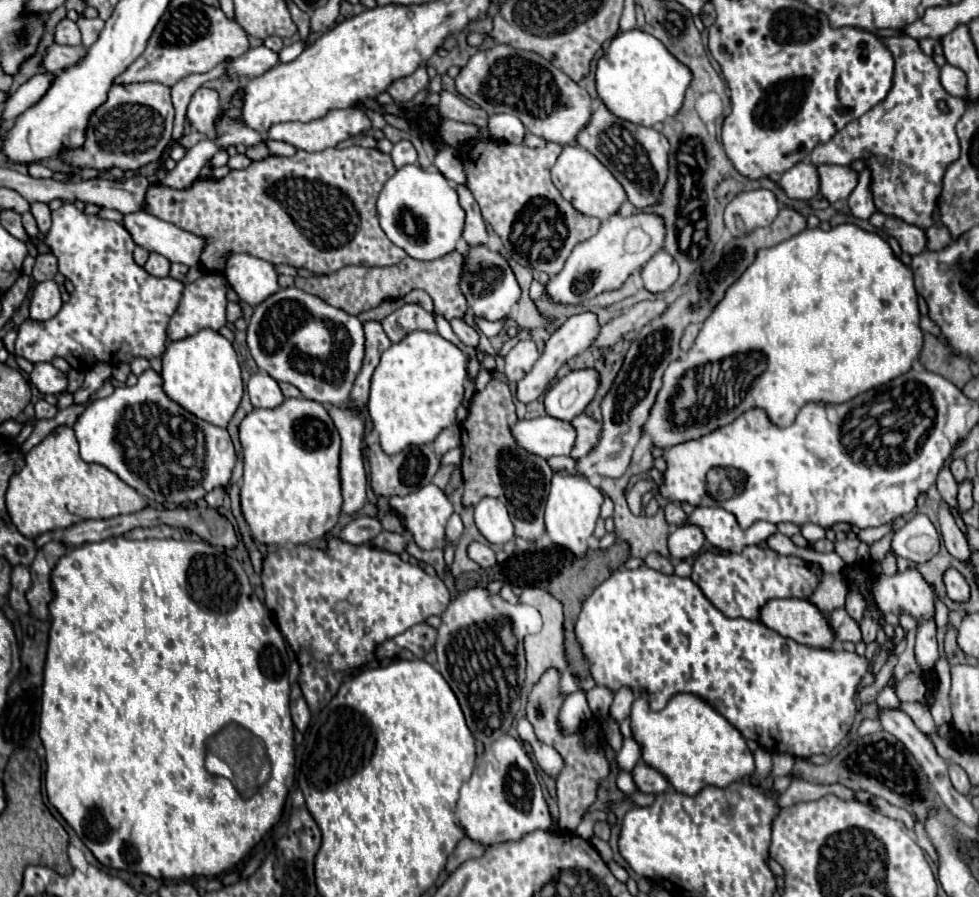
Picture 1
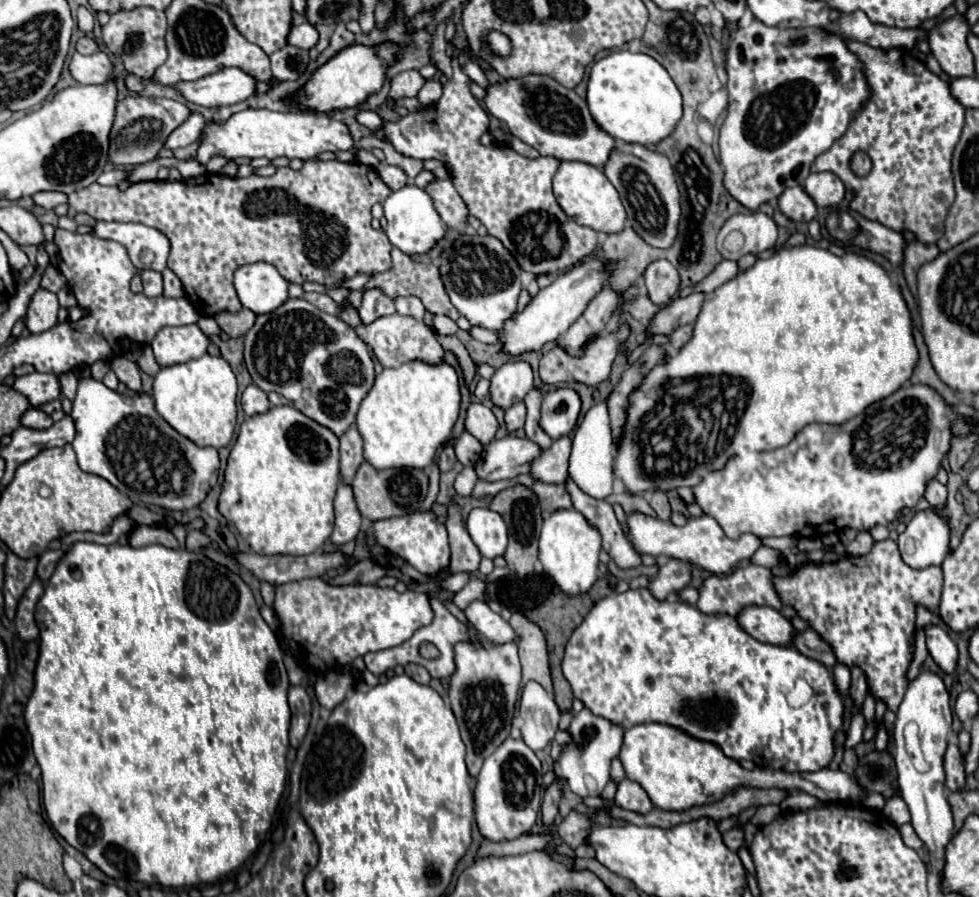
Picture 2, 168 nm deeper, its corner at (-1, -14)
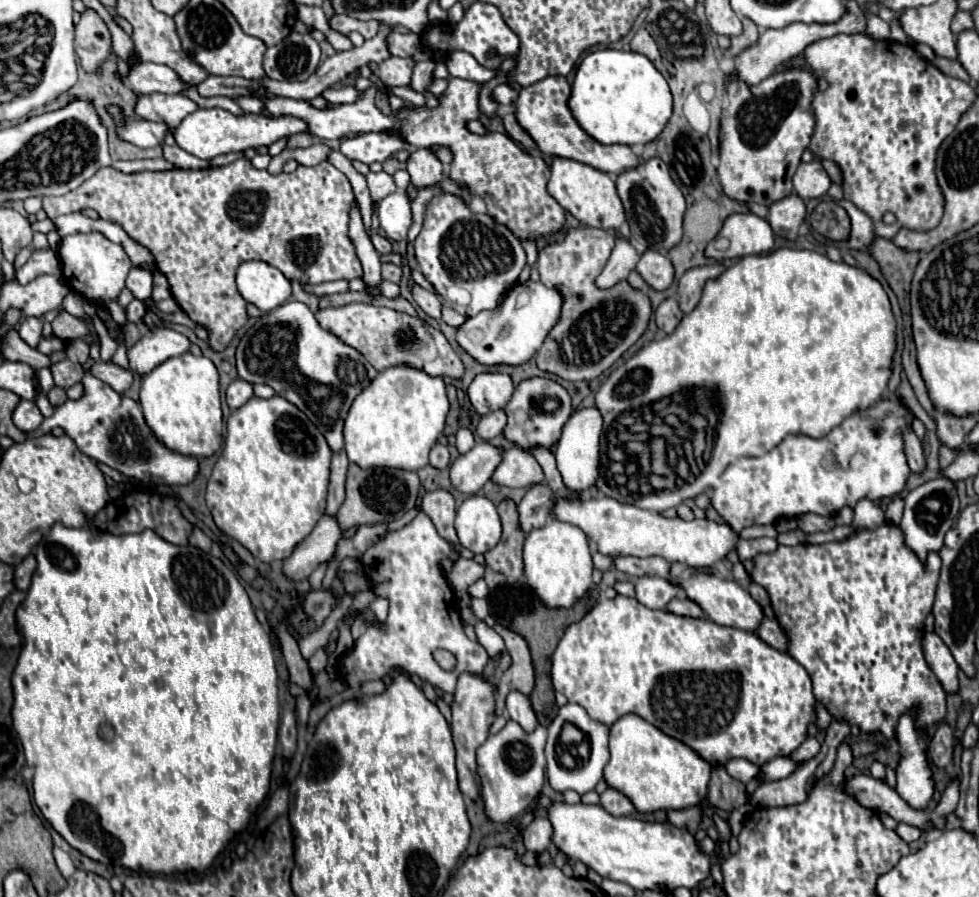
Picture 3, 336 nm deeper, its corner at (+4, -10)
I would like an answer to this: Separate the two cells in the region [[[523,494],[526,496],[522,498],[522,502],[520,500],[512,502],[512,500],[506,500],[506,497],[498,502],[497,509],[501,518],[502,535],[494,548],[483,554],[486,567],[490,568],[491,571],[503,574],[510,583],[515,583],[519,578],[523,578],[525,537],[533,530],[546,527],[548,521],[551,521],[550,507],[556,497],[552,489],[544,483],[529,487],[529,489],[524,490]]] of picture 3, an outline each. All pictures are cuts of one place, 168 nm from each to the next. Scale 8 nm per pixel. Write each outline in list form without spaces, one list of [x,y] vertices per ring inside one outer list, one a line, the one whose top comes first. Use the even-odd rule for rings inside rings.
[[[540,483],[524,490],[526,494],[522,502],[518,500],[518,522],[522,532],[526,535],[533,530],[546,527],[551,521],[550,507],[556,497],[552,489]]]
[[[502,498],[497,504],[501,518],[502,535],[494,548],[486,552],[484,560],[491,571],[503,574],[510,583],[523,578],[523,547],[527,536],[520,530],[518,502]]]

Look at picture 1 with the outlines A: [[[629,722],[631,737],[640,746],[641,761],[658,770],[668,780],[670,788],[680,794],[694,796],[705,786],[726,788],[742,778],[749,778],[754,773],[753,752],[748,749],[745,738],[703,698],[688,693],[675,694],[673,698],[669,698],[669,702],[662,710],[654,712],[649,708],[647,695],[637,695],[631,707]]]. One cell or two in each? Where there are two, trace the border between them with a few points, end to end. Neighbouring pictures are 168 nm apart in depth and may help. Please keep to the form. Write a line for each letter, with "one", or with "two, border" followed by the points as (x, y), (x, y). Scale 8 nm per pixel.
A: one

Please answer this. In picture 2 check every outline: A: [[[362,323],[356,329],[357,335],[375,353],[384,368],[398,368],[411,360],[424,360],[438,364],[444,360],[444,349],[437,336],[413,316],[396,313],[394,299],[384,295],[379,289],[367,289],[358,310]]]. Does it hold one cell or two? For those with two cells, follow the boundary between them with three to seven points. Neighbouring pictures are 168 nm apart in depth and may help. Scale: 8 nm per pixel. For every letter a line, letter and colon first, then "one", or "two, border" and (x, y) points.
A: two, border (396, 313), (382, 315), (371, 323), (362, 323)

